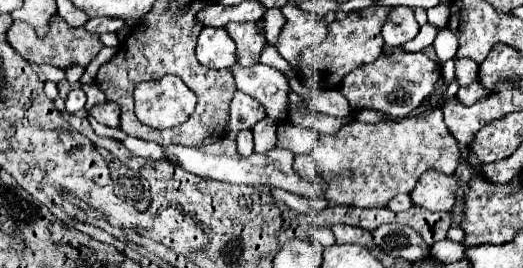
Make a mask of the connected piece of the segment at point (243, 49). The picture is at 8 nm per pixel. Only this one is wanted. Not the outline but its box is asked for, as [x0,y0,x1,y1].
[224,23,266,67]

